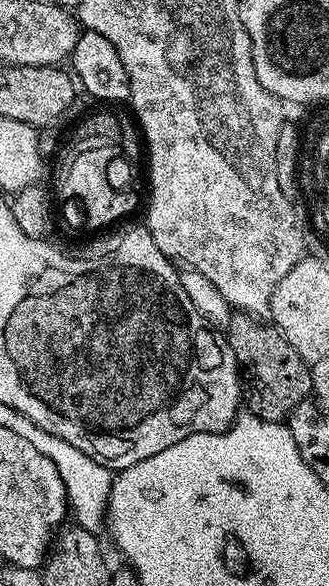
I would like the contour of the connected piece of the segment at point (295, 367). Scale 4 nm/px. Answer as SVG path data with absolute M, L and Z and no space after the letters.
M235 311L230 325L224 329L232 354L244 373L244 404L249 415L259 416L262 420L285 421L293 408L313 393L310 365L288 342L281 332L269 323L247 314Z

